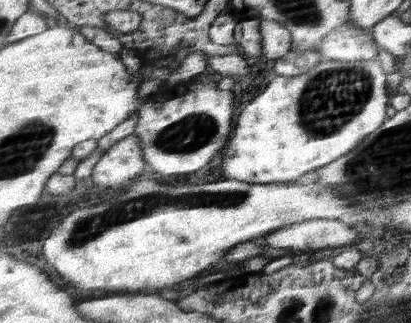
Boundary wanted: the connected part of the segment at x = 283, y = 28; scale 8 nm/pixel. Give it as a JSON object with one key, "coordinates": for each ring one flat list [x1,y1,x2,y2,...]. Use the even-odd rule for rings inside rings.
{"coordinates":[[263,20,261,25,263,33,262,59,278,60,287,56,294,46,294,33,287,25,279,21]]}

